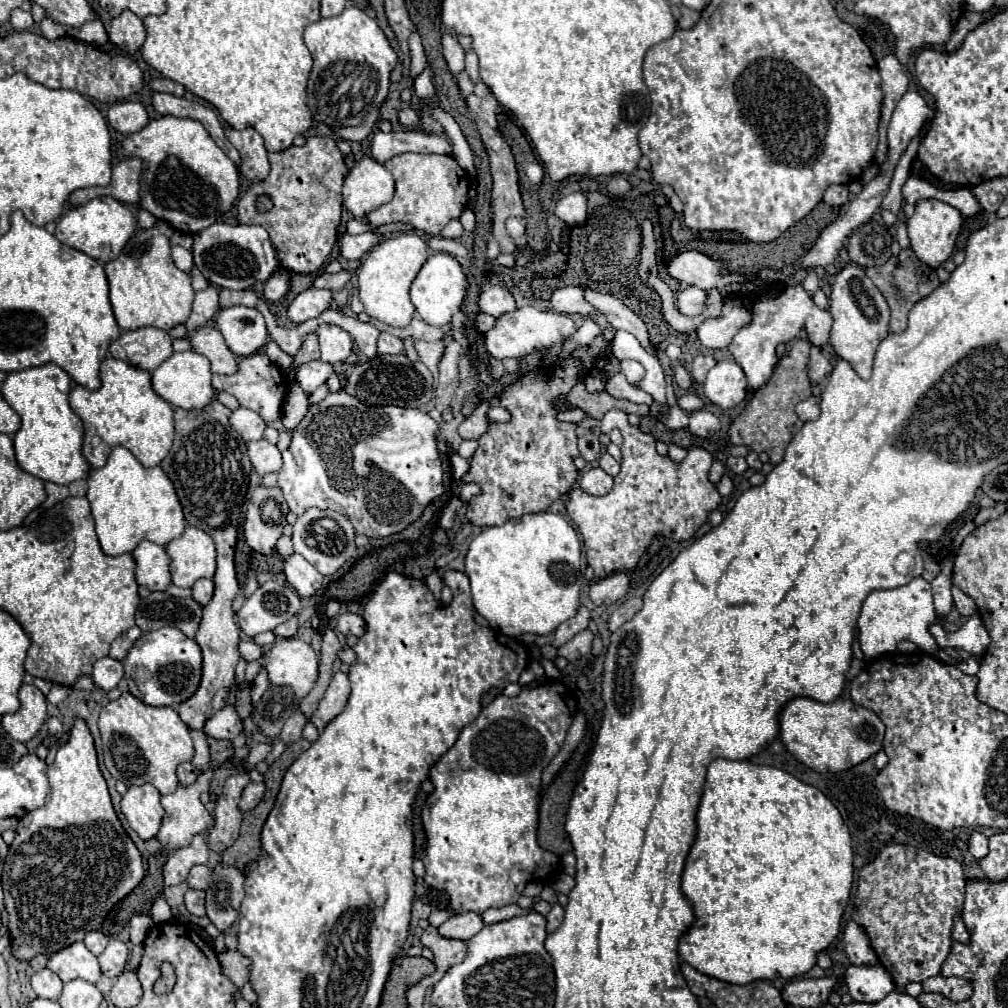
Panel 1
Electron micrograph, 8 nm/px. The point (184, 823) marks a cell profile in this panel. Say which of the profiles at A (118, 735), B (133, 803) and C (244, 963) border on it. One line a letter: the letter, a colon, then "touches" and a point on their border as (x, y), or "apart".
A: touches (193, 745)
B: touches (162, 816)
C: apart

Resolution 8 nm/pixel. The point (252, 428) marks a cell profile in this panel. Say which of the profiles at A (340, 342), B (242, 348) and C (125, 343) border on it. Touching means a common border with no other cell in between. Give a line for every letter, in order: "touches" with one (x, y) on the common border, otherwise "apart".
A: apart
B: apart
C: apart

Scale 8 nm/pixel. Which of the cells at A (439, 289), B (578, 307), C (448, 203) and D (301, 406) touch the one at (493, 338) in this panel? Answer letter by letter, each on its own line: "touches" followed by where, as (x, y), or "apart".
A: apart
B: touches (561, 313)
C: apart
D: apart

